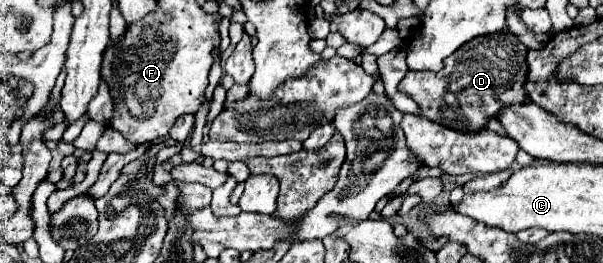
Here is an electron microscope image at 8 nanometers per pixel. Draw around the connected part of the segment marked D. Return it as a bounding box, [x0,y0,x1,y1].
[397,31,527,131]

